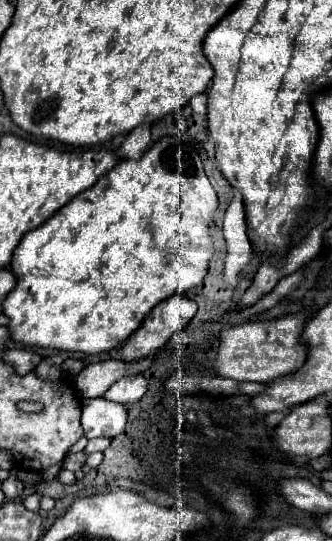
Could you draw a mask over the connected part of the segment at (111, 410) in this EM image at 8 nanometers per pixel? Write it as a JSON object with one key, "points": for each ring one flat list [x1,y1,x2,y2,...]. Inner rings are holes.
{"points":[[92,398,82,402,82,430,86,438,114,438,118,436,128,418,128,408,120,402,106,398]]}

